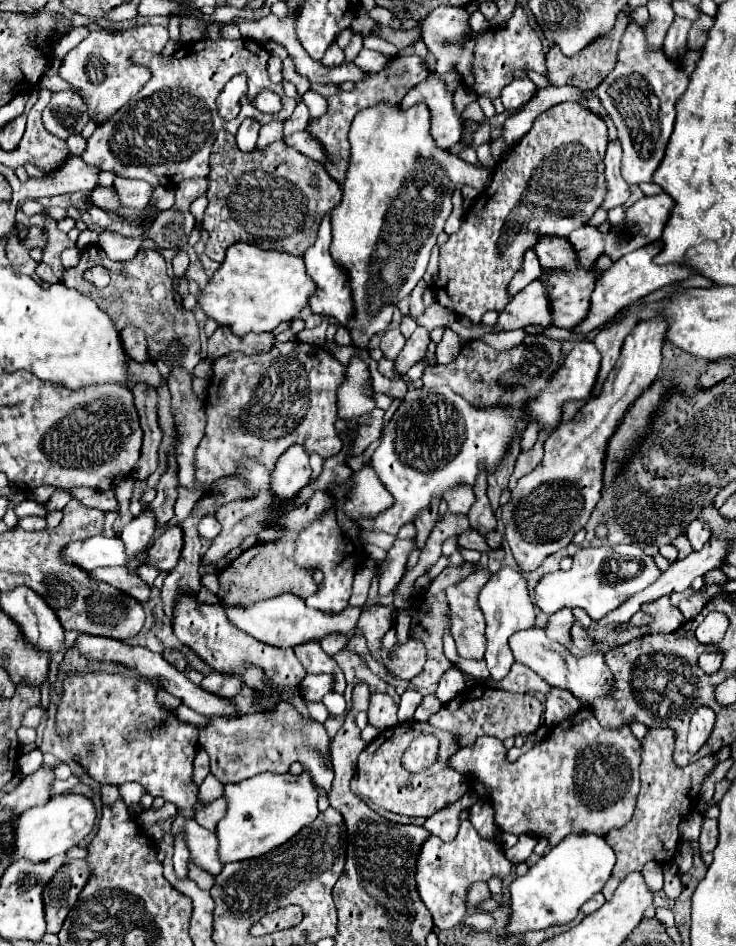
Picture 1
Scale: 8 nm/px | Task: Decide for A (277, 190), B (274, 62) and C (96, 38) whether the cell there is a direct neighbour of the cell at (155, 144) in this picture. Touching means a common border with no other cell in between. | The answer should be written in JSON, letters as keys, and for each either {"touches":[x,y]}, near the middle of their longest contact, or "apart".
{"A":{"touches":[213,145]},"B":{"touches":[268,74]},"C":{"touches":[143,85]}}

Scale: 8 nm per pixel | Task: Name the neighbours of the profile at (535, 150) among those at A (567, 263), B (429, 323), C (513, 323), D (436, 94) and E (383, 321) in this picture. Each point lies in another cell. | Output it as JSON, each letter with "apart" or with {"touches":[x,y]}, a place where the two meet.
{"A":{"touches":[548,234]},"B":{"touches":[447,308]},"C":{"touches":[505,305]},"D":"apart","E":{"touches":[488,182]}}

